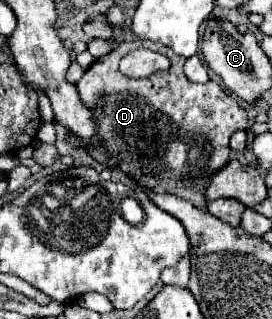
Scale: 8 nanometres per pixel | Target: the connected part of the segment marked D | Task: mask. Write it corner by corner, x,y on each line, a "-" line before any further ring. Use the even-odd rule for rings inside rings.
138,39
122,41
116,45
114,51
96,59
90,65
90,69
84,73
84,77
76,83
76,87
80,89
82,101
88,107
96,109
98,137
110,149
110,153
116,153
116,157
120,157
120,169
124,169
124,173
130,179
140,179
142,187
168,189
170,193
176,193
178,197
184,197
186,201
192,201
200,209
206,209
204,189
206,189
208,177
212,177
212,173
228,161
230,137
232,133
240,129
248,129
248,115
238,105
236,97
228,95
220,87
220,83
208,81
200,85
200,83
188,81
188,77
184,75
184,61
186,61
184,57
176,55
172,49
156,41
138,41
-
140,47
168,55
168,59
172,61
172,67
168,71
156,71
146,79
132,79
132,77
122,75
118,69
120,59
132,49
140,49

